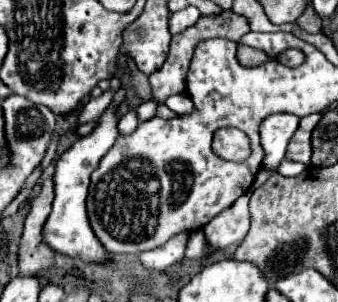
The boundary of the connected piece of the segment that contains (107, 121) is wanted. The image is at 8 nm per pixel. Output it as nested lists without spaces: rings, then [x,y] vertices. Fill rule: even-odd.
[[[121,86],[119,92],[115,94],[113,102],[107,106],[107,110],[101,114],[97,126],[93,128],[91,134],[79,138],[71,148],[61,152],[57,156],[55,164],[55,174],[53,174],[53,184],[55,184],[55,200],[53,200],[53,210],[43,226],[43,242],[57,254],[69,256],[69,258],[79,258],[85,264],[109,264],[111,256],[109,252],[99,244],[97,236],[91,230],[87,210],[85,210],[85,198],[87,198],[87,188],[89,188],[89,176],[99,164],[99,160],[109,152],[109,148],[115,144],[119,132],[117,132],[117,122],[119,122],[119,108],[127,98],[127,88]]]

